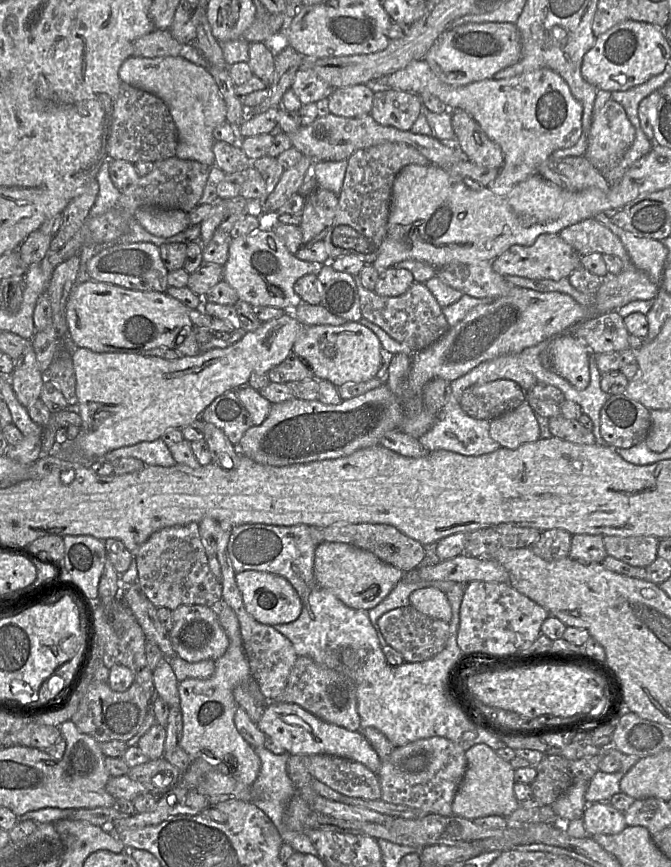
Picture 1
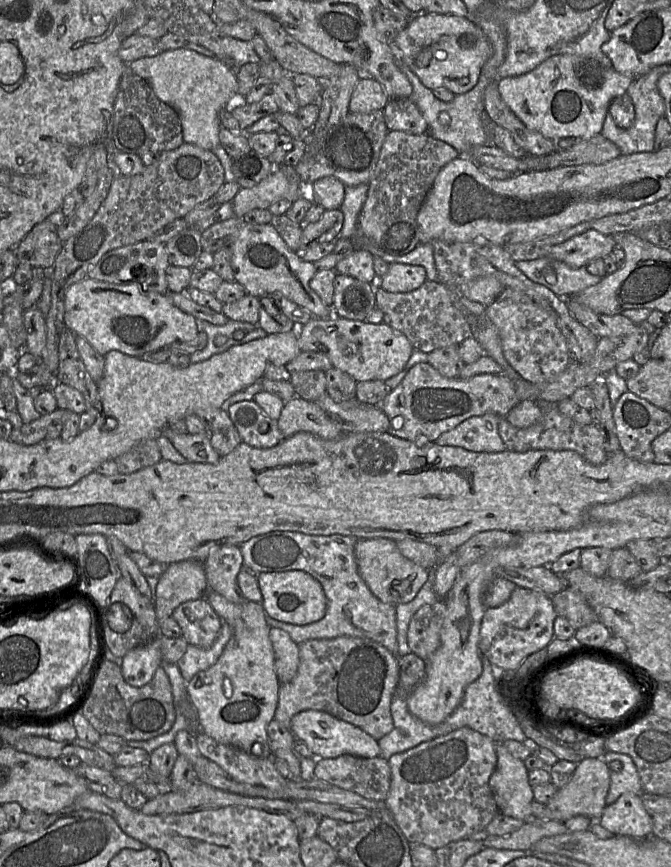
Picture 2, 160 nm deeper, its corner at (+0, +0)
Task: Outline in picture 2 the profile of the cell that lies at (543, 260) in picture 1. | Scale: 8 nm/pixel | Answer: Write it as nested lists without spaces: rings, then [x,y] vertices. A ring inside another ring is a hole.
[[[590,229],[553,246],[547,257],[564,262],[570,267],[580,268],[595,258],[610,255],[615,247],[612,235]]]

